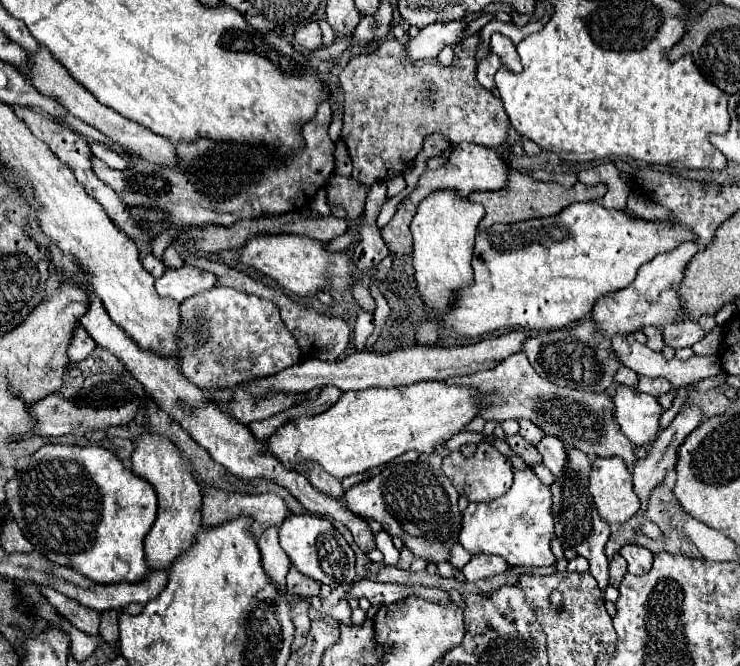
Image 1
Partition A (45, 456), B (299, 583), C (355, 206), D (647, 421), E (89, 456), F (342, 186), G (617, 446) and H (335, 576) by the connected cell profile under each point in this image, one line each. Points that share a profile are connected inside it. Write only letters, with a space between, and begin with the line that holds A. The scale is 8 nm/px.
A E
B
C F
D
G
H

